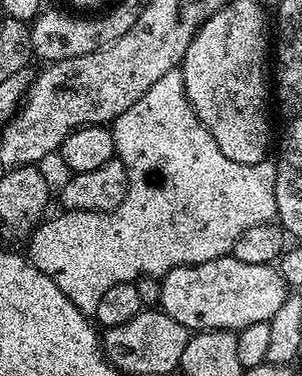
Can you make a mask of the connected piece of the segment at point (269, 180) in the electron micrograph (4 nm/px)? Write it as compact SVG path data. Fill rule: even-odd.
M177 69L166 73L163 77L158 77L158 81L154 81L154 85L150 85L150 89L146 89L146 93L142 93L142 97L138 97L138 101L134 101L134 105L130 105L130 109L126 109L126 113L122 113L113 119L110 124L110 130L114 141L116 142L116 155L124 162L128 170L128 192L126 193L126 201L122 201L122 205L118 205L118 209L113 211L69 211L65 210L64 215L56 215L45 218L35 231L31 232L30 238L27 240L28 251L27 258L32 260L32 264L42 273L46 273L46 277L50 277L50 281L54 281L54 285L58 285L58 289L62 289L62 293L66 293L66 297L78 308L83 315L95 316L98 309L98 301L102 297L102 293L106 293L106 289L111 289L113 285L119 283L131 283L143 276L144 271L144 207L148 207L148 227L152 230L152 239L156 242L156 251L160 255L164 255L165 264L173 267L182 267L194 263L205 263L211 259L221 259L223 255L231 252L234 241L238 241L238 237L242 237L242 233L246 233L246 229L250 229L250 225L262 225L263 223L271 223L276 219L276 164L272 161L255 163L254 165L242 165L238 161L230 161L230 157L226 157L226 153L222 153L222 149L218 149L218 141L214 141L212 134L208 132L206 124L196 116L196 110L192 107L191 101L186 94L186 85L184 84L183 70Z

